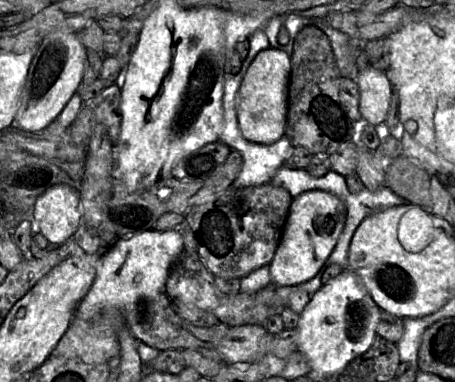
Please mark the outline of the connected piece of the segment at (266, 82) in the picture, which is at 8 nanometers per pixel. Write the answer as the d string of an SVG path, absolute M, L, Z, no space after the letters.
M261 50L249 65L237 91L236 115L242 136L253 143L269 145L285 136L290 57L282 50Z

